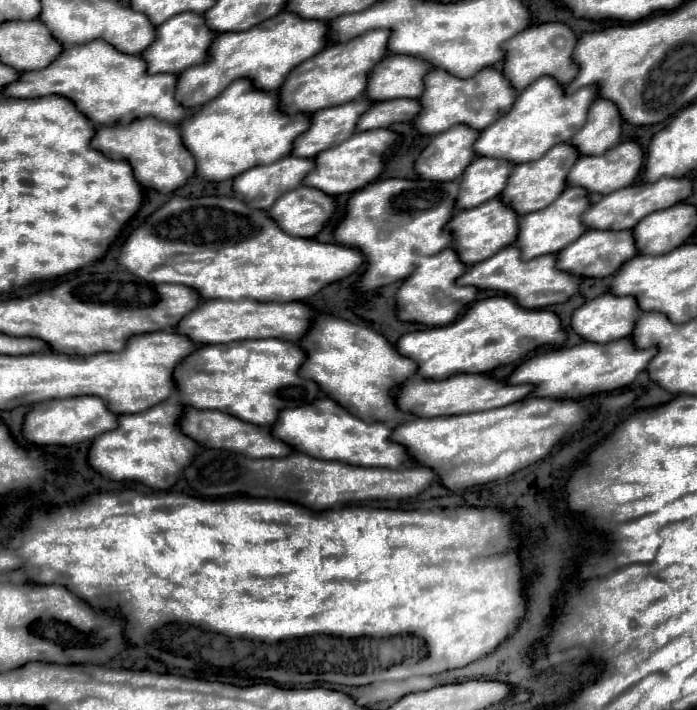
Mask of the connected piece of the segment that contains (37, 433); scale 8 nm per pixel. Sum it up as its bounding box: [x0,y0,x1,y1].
[22,396,116,446]

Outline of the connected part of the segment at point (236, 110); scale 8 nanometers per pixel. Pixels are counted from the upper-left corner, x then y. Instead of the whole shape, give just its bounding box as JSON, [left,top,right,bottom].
[178,80,308,182]

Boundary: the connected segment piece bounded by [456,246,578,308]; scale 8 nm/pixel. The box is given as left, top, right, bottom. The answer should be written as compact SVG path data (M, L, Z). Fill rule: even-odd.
M506 246L494 256L468 266L466 272L456 280L456 284L476 286L480 290L504 292L512 296L522 308L544 308L550 304L566 302L578 290L578 276L558 270L554 264L556 264L556 258L552 254L538 256L526 262L520 258L520 250L516 246Z

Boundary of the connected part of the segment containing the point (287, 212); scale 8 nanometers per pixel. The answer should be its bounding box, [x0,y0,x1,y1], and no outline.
[268,186,334,238]

